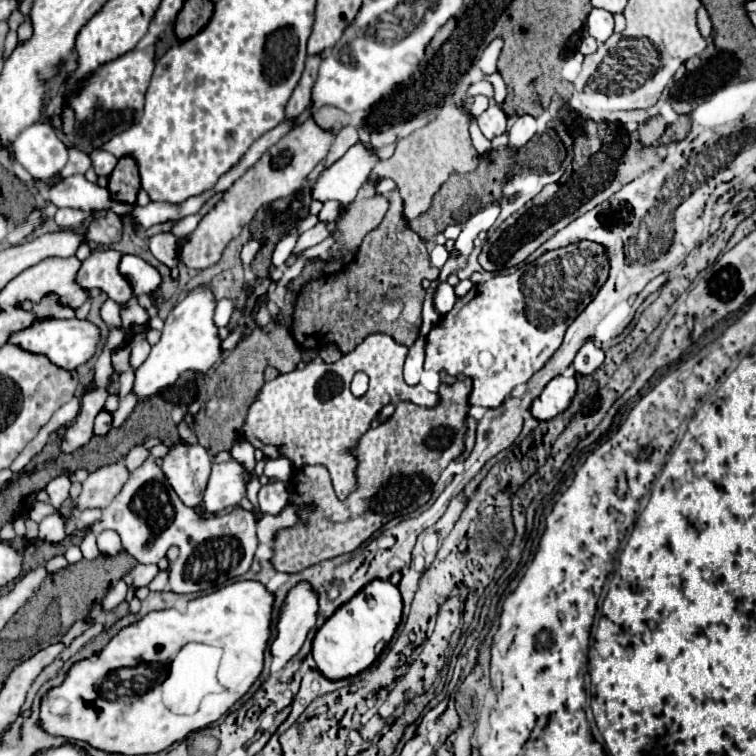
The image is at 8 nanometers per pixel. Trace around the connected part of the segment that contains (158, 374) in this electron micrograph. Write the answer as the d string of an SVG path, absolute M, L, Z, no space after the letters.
M201 284L187 292L187 296L175 304L175 308L165 318L165 326L161 330L161 340L151 346L147 360L135 370L133 394L139 402L155 396L157 392L169 388L185 370L207 372L221 358L221 338L219 326L213 320L217 300L209 288L209 284Z

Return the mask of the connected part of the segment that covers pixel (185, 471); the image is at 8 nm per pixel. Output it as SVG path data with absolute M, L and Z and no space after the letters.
M177 444L163 458L161 470L175 488L181 502L189 508L199 508L209 480L211 458L203 446Z

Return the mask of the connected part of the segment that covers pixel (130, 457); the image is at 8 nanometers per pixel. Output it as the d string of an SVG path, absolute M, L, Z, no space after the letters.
M135 446L135 448L127 454L127 458L125 458L125 466L133 472L133 470L137 470L147 458L149 458L149 450L147 450L145 446Z

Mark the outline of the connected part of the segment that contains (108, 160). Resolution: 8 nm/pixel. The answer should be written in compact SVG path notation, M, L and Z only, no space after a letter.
M95 150L91 154L91 160L93 160L93 166L95 166L95 172L99 176L109 176L113 172L113 168L117 166L117 158L105 150Z

